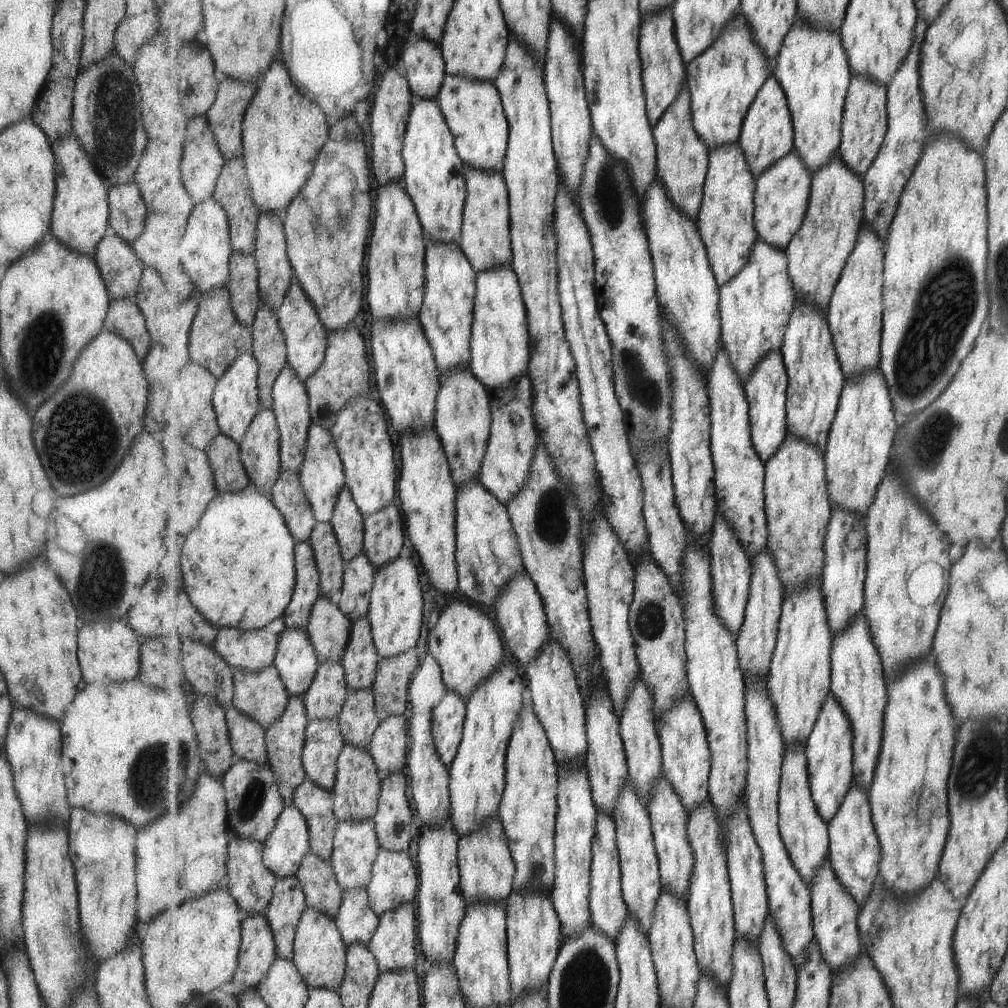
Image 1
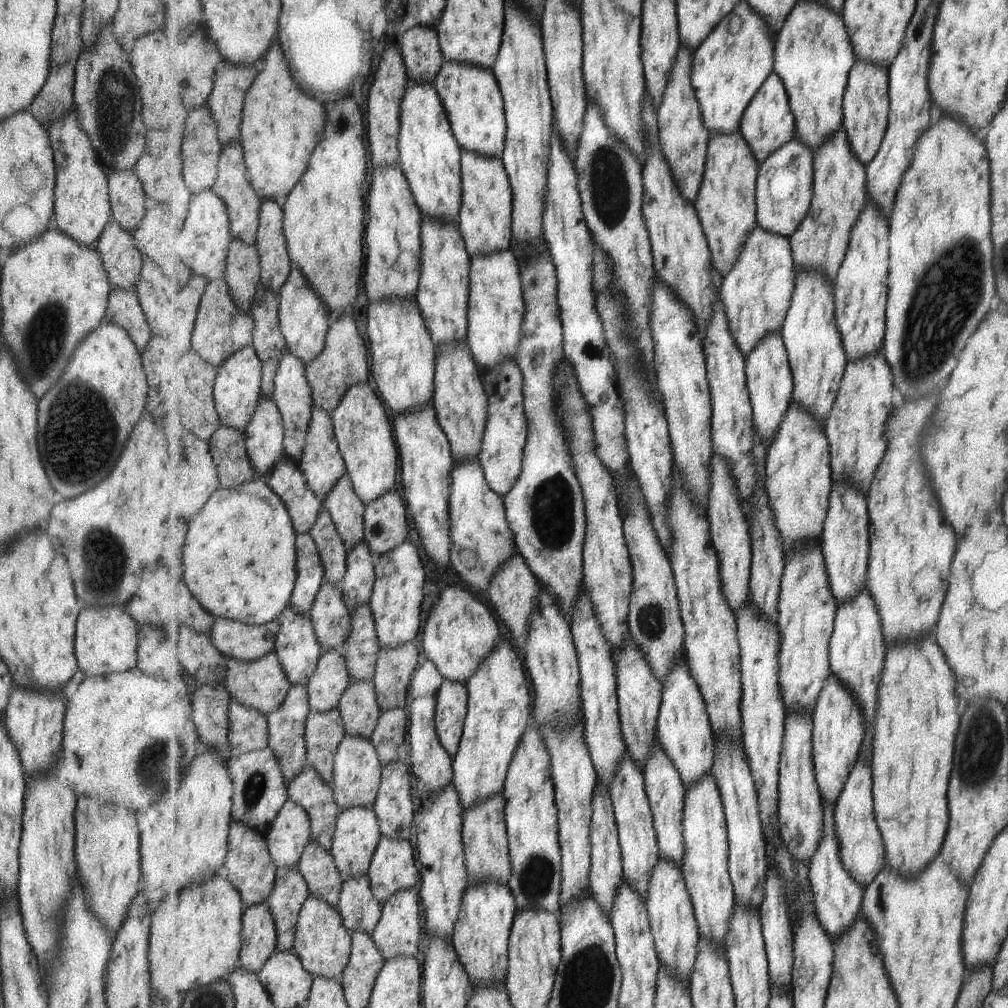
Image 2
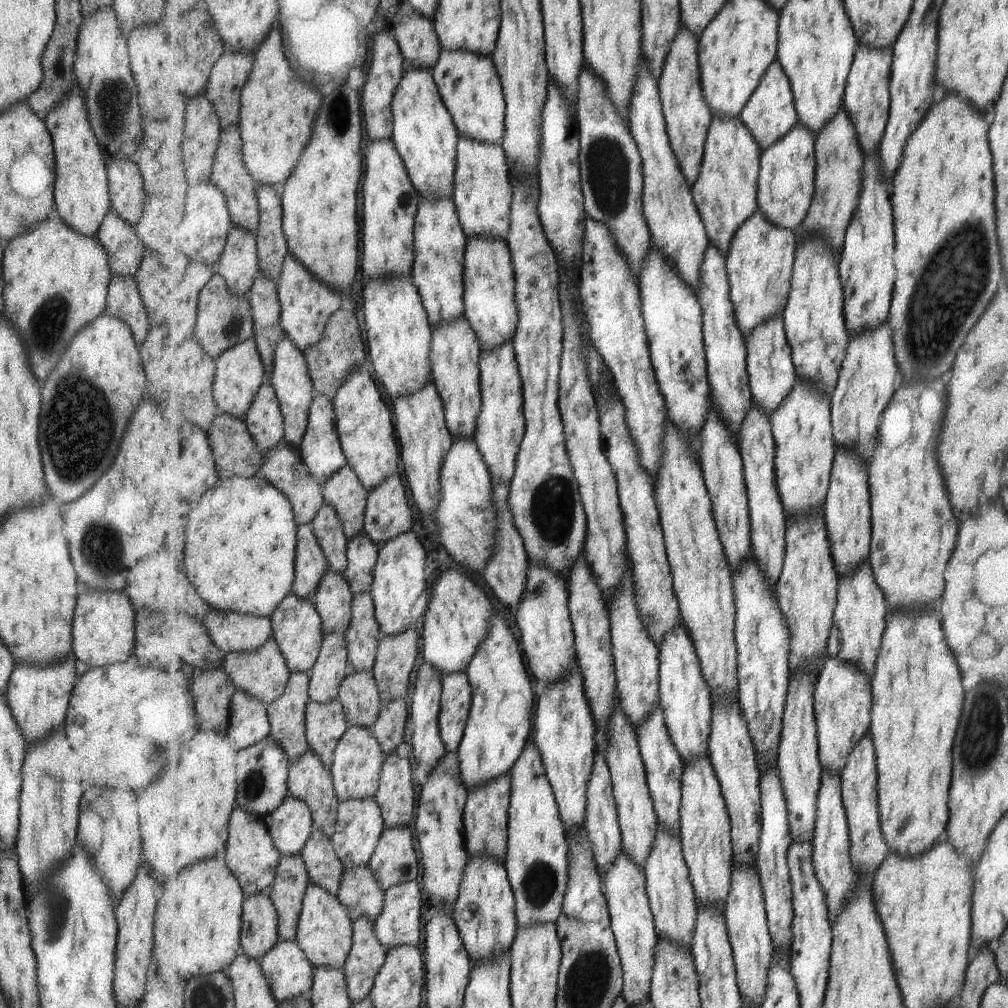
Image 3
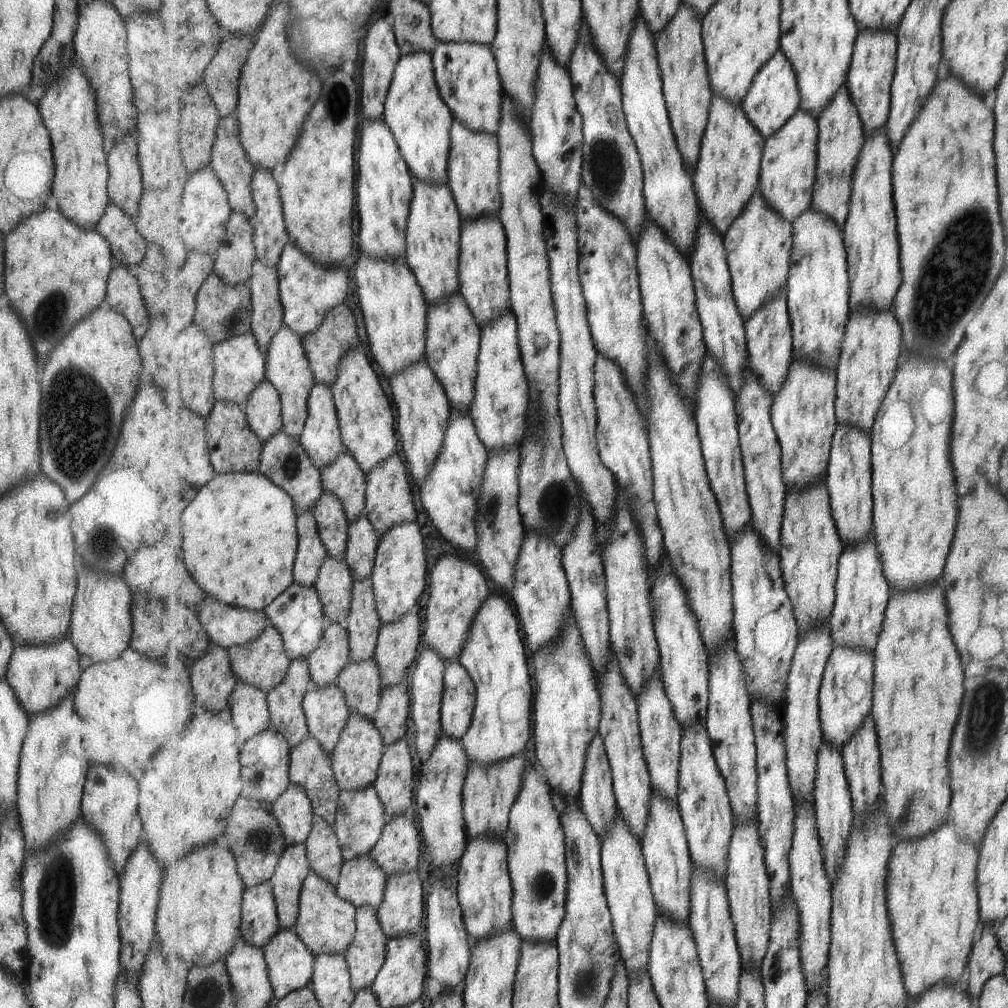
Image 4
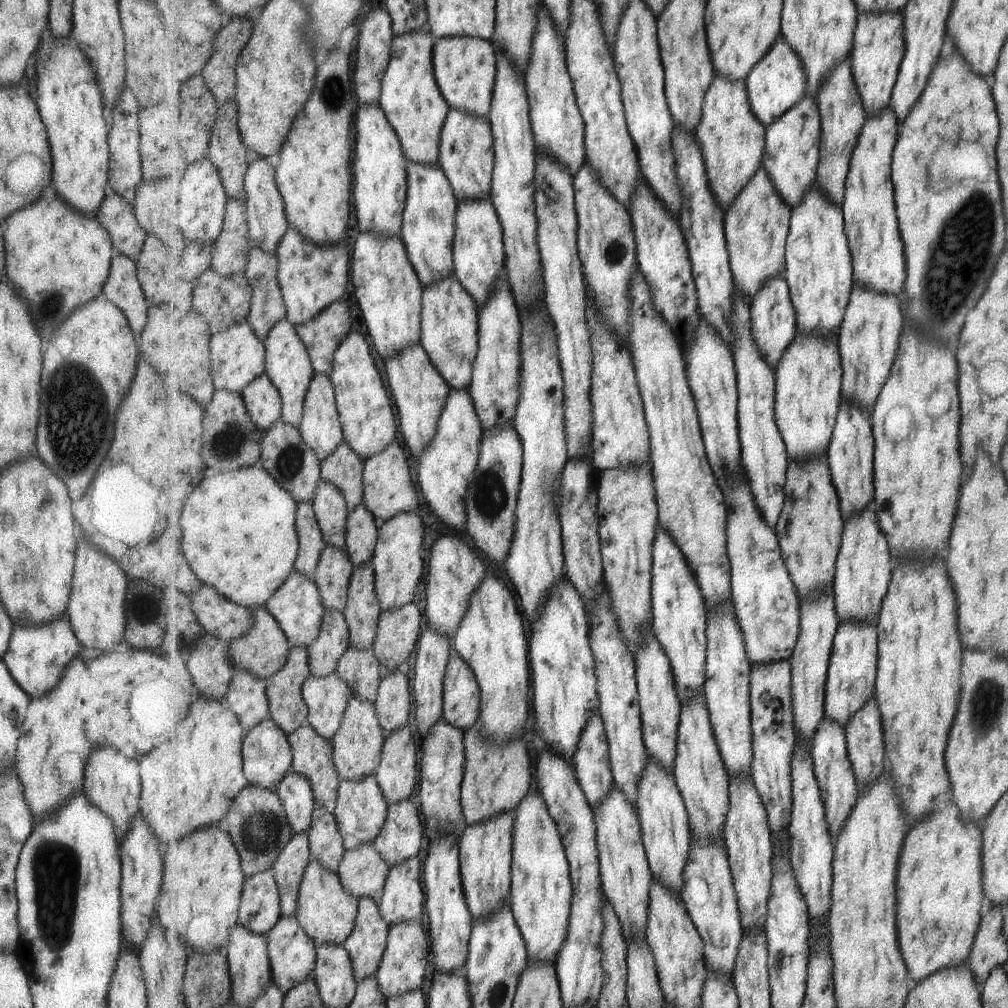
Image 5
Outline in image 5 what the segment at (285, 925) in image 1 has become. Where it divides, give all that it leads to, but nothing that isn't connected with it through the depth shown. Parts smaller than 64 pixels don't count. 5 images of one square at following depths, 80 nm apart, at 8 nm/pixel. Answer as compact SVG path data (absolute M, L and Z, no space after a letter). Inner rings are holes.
M308 832L301 833L292 837L275 861L273 871L278 882L283 917L295 917L297 914L298 892L313 860L310 854Z

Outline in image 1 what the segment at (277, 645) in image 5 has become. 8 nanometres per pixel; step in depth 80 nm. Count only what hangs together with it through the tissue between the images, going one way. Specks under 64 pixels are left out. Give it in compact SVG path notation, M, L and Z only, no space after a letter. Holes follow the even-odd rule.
M275 665L259 673L233 670L233 706L269 730L286 712L291 697L280 672Z

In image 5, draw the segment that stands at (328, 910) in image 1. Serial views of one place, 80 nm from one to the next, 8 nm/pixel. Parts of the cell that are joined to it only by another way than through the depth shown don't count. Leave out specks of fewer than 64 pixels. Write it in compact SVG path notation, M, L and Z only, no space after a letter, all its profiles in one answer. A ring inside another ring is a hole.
M316 807L308 837L310 857L326 866L327 870L337 873L347 850L334 813Z

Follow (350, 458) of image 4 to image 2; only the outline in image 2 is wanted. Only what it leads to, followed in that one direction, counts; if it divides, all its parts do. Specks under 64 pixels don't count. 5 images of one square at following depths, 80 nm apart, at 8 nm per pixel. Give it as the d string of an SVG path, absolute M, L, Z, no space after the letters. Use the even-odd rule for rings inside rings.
M348 473L325 500L324 506L334 518L348 554L366 538L366 505L359 498Z

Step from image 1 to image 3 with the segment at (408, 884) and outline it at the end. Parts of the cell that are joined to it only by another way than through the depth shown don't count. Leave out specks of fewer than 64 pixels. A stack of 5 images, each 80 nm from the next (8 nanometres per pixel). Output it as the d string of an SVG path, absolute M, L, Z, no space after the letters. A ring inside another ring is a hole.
M405 827L386 828L368 864L382 889L386 892L391 887L415 881L421 877L417 866L419 866L419 858L417 858L413 834Z

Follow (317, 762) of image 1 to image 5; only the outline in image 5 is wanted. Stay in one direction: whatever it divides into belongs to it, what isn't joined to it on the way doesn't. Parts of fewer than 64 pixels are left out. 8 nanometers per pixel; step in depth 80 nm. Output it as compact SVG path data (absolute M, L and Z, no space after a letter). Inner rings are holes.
M337 672L326 677L311 675L306 680L306 684L303 685L302 695L310 711L307 724L311 725L319 736L326 738L330 743L333 742L335 735L342 726L343 717L349 706L350 696L352 695L350 686L347 686L347 683Z

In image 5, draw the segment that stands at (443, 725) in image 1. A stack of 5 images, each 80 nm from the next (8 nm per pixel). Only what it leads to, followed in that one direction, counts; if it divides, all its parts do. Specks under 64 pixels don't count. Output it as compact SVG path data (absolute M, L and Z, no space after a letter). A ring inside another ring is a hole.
M455 652L448 662L444 686L444 719L463 732L473 729L480 717L482 690L474 670Z

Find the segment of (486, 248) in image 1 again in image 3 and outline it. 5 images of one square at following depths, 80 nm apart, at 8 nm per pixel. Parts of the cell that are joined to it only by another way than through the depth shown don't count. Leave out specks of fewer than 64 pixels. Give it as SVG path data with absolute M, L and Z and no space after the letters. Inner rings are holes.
M459 137L458 170L455 177L454 203L458 210L463 230L469 239L501 239L510 236L510 214L514 202L512 180L504 148Z

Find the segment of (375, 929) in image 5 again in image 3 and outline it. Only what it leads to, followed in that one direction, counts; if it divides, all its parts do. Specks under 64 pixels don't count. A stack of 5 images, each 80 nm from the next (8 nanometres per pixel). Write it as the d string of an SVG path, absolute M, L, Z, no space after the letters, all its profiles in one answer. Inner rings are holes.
M362 917L354 922L354 945L343 972L355 1005L370 997L376 978L386 964L388 951L375 934L373 921Z

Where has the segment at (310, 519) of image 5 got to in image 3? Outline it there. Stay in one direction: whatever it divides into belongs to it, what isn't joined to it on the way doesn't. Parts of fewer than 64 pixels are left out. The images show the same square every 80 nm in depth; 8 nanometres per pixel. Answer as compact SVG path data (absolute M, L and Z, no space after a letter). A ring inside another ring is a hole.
M311 524L298 527L297 551L297 576L293 592L303 600L311 600L329 568L326 554Z

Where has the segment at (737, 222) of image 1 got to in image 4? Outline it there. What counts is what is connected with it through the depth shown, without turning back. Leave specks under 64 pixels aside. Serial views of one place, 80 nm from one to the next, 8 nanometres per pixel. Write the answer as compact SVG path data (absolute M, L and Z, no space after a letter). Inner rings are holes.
M723 95L713 96L710 120L702 140L700 159L692 177L698 205L706 220L725 236L736 218L742 215L753 195L760 188L762 160L766 140L749 120L742 104L732 103Z

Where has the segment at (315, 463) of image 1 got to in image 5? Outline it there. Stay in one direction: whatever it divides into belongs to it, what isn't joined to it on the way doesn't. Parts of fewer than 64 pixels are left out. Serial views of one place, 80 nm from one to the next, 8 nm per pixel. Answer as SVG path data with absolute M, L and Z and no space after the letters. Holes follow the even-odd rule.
M315 374L298 429L320 462L329 458L345 441L334 383L327 375Z

